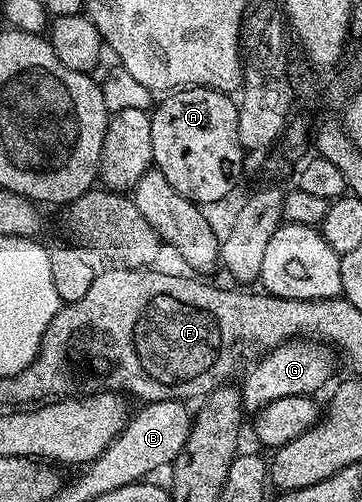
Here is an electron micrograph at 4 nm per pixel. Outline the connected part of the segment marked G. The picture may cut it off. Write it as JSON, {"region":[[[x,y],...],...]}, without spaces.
{"region":[[[292,338],[274,345],[255,364],[255,369],[241,383],[243,406],[248,413],[258,413],[269,402],[290,396],[311,396],[327,384],[335,372],[335,356],[332,345],[310,338]]]}

